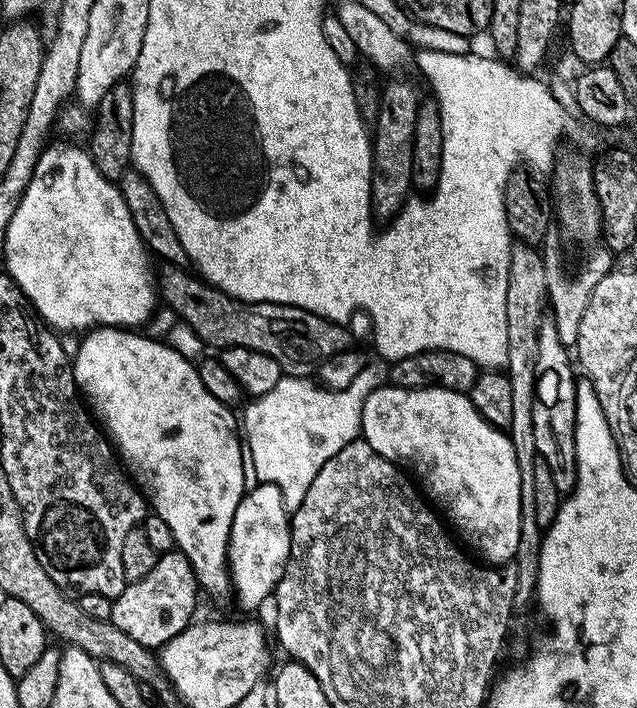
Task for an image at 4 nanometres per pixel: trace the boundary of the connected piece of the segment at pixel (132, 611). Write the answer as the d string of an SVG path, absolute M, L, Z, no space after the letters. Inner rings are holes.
M173 550L163 553L157 559L154 570L146 578L125 583L120 596L112 601L112 624L125 634L130 634L134 642L159 650L170 643L182 629L193 623L196 612L196 575L183 552Z

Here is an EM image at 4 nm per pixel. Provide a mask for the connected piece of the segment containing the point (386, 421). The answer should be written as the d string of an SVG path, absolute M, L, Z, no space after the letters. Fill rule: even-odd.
M435 386L380 387L362 406L360 430L363 440L382 458L412 468L411 475L422 488L424 483L423 491L437 505L444 504L449 518L456 523L455 531L460 531L489 565L515 561L520 532L520 479L514 446L501 429L480 417L465 393Z

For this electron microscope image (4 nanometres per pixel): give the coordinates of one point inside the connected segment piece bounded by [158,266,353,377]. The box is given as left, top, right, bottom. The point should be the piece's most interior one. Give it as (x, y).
(299, 341)

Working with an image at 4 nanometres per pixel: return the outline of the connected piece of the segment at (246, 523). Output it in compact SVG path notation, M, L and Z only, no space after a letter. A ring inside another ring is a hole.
M257 483L255 487L249 487L245 491L244 496L238 502L238 510L234 510L234 522L228 543L228 570L232 574L234 600L250 610L256 610L264 598L275 593L276 584L282 578L288 565L292 541L290 513L284 505L282 490L276 485L265 483Z

